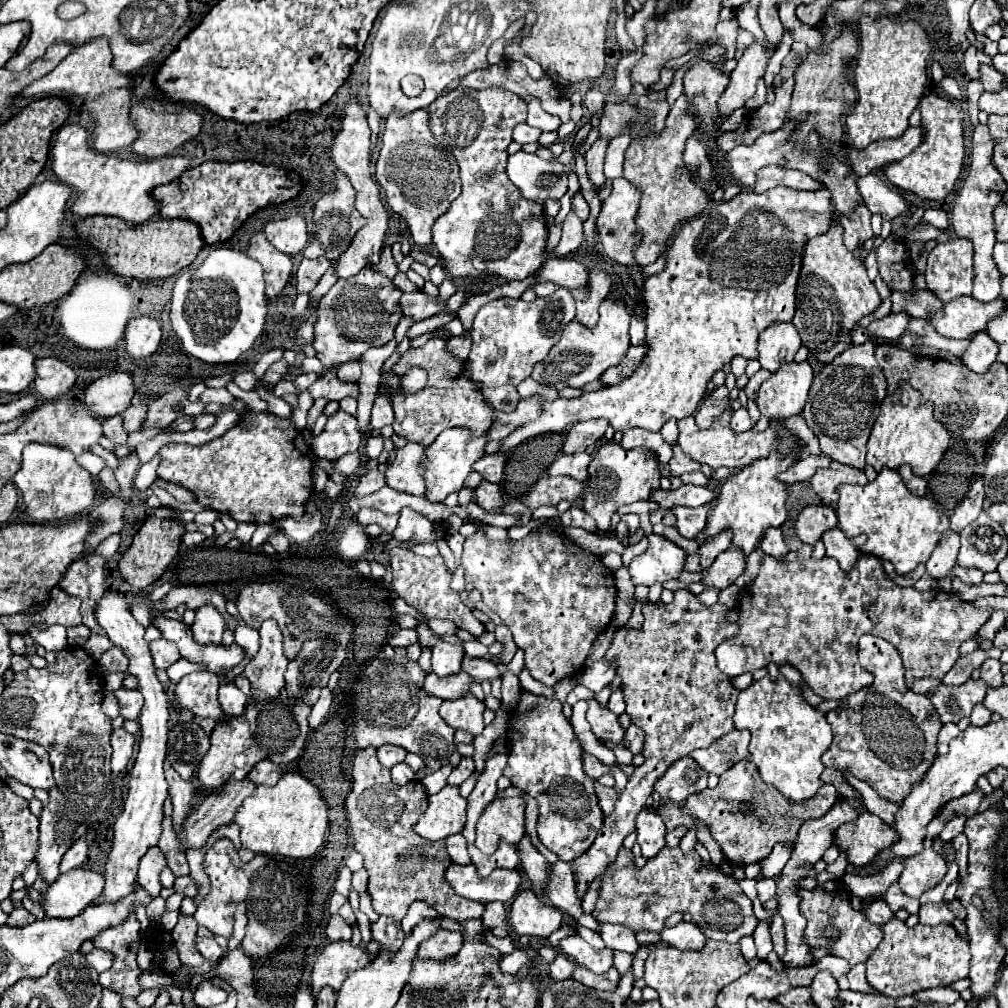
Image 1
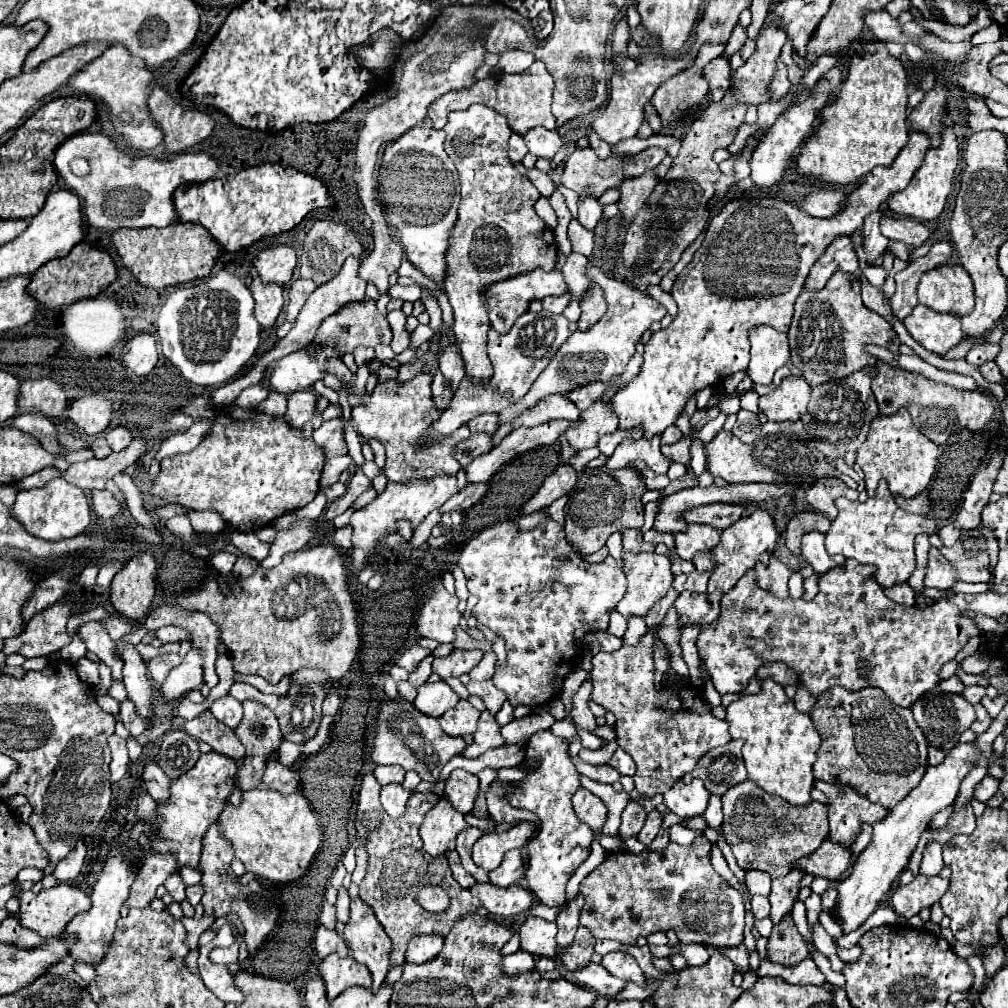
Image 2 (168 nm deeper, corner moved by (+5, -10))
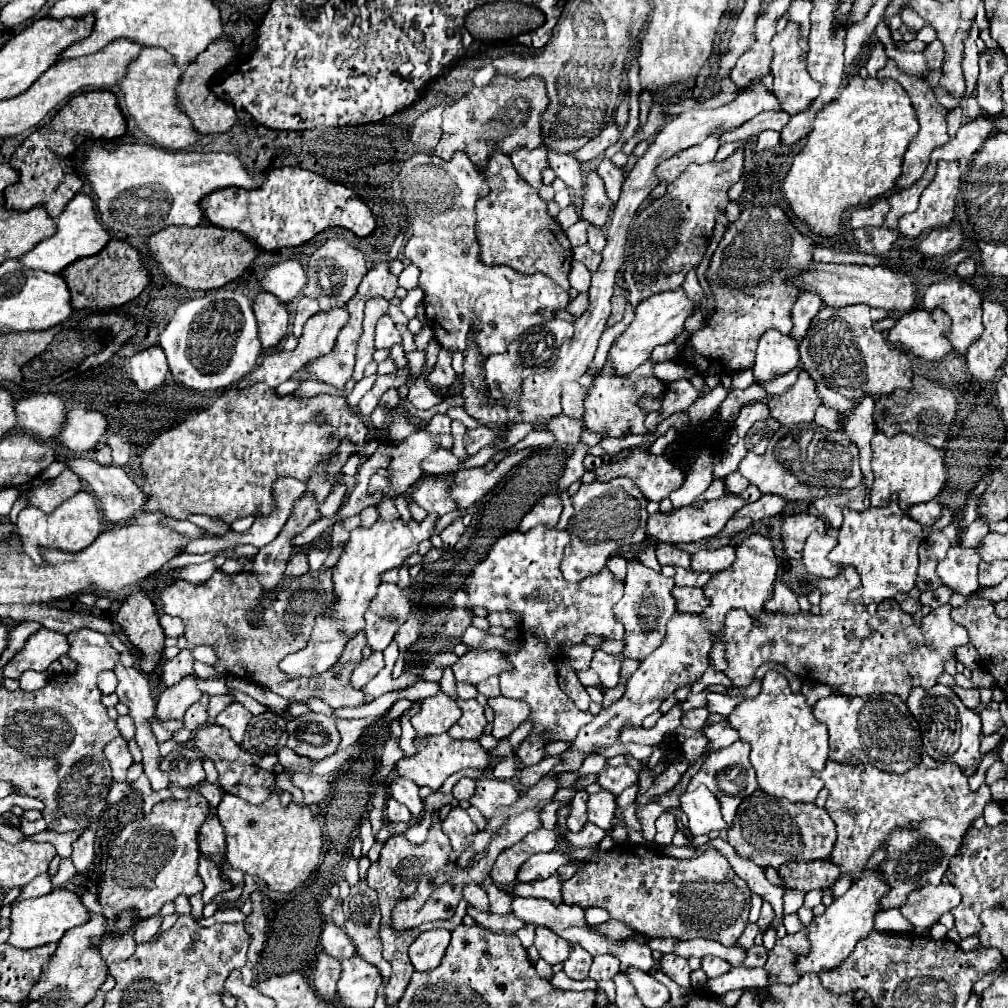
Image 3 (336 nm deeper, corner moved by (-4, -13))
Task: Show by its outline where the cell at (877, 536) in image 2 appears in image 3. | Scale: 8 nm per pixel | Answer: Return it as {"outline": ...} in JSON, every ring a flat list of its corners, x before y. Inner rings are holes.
{"outline":[[896,496,884,508,868,508,864,512,846,508,844,524,838,530,838,546,830,552,840,570,846,566,856,568,862,578,862,600,870,614,876,612,878,604,886,598,894,598,896,592,910,592,916,582,918,570,918,546,924,540,924,530,918,522,906,516]]}

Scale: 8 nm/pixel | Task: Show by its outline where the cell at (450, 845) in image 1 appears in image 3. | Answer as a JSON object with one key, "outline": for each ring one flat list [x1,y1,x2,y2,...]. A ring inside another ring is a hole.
{"outline":[[468,884,468,886,464,888,464,900,468,902,468,906,476,908,478,912,488,912,488,896,486,896,486,892,484,892,480,886,476,886,476,884]]}

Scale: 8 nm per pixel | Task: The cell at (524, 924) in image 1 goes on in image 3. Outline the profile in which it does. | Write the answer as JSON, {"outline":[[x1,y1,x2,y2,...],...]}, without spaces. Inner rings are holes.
{"outline":[[536,928,536,940,534,940,536,950,540,952,540,956,548,962,548,964,558,964,568,960,570,954,570,944,566,940,562,940,558,934,554,934,550,928]]}

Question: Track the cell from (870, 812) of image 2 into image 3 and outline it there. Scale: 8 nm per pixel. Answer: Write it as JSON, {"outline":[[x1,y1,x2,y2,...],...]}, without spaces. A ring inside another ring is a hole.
{"outline":[[830,760,818,776,830,790,826,810,838,832,830,860,840,868,840,876,850,876,856,882,874,850,886,848,882,876,890,882,890,892,882,896,880,910,900,908,910,892,926,884,938,886,948,862,958,854,966,830,992,800,986,784,972,792,959,766,948,762,938,768,918,764,904,774,894,774,882,772,872,764,854,766]]}

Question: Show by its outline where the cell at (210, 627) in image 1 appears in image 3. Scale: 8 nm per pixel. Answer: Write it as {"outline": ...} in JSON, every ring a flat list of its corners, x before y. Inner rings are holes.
{"outline":[[186,676,182,682,166,688,156,704,158,720,178,720,186,714,186,710,200,700,200,690,196,688,194,676]]}

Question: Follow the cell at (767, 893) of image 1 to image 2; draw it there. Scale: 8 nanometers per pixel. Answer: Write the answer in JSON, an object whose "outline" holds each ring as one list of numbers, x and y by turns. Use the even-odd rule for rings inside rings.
{"outline":[[753,895,751,897,751,911,753,911,755,919,769,917,769,899,763,895]]}

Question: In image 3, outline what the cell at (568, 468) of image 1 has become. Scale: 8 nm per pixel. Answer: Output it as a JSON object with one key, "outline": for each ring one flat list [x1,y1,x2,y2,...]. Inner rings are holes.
{"outline":[[544,496,520,522,520,532,528,532,530,528,534,526,546,526,546,528,552,528,558,524,558,518,560,518,560,512,562,512,562,504,556,496]]}

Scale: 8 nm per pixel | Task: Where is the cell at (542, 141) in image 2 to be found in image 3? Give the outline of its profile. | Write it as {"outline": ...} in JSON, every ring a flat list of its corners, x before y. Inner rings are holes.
{"outline":[[548,152,548,156,550,156,550,168,572,190,572,194,576,198,580,198,582,186,584,186,584,176,582,176,580,164,574,160,574,156,572,154,556,154,556,152]]}

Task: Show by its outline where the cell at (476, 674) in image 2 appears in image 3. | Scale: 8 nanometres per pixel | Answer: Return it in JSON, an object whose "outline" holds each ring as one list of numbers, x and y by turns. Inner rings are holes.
{"outline":[[496,676,480,682,476,688,478,688,478,692,482,692,486,698,496,698,496,696,500,696,500,686,498,686,498,678,496,678]]}

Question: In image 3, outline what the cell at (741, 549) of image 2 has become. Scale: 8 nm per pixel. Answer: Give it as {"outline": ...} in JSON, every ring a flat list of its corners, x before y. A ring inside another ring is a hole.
{"outline":[[754,534,746,538,736,548,736,560,730,568,726,568,720,574,714,574,708,584,704,586,704,596,710,600,708,608,702,612,702,618,706,620,706,628,712,634,712,648,710,648,710,666,716,672,726,670,726,658,724,658,724,642,718,640,718,634,722,632,722,618,726,618,728,610,742,608,750,616,758,616,762,612,764,602,768,600,776,580,776,556,772,550,772,542,760,534]]}

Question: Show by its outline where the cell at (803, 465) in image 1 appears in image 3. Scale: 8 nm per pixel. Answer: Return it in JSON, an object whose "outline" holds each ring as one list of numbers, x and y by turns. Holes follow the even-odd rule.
{"outline":[[728,494,728,496,722,496,718,500,712,500,712,502,706,502,702,508,692,508,692,506,686,506,682,510,672,510,670,516,666,514,654,514,648,518,648,528,646,528,646,534,648,538,652,538,654,542,668,542,668,544,686,544,686,542,698,542,702,538,710,538,710,536,716,536,724,524,744,506,746,502,738,496,738,494]]}

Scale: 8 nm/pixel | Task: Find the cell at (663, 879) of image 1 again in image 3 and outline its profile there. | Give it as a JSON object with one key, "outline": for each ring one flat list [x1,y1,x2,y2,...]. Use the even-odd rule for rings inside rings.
{"outline":[[620,844,602,854,596,862,586,864,578,870,570,880,562,884,562,900,566,904,578,904,580,908,604,908,614,920,626,922,634,932,646,938,676,938,676,940,692,940,692,938,708,938,716,940,722,946,734,946,748,924,750,912,750,888,748,884,736,876,730,868,728,860,716,850,708,848,698,858,672,858,658,850,650,850,650,846,642,844]]}

